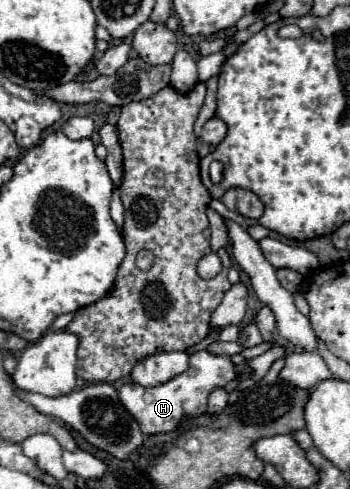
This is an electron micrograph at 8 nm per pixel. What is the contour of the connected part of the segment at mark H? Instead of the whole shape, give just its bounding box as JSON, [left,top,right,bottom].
[119,349,237,435]

